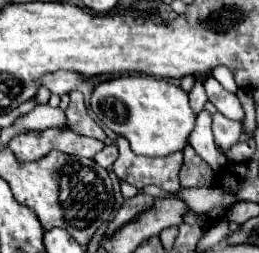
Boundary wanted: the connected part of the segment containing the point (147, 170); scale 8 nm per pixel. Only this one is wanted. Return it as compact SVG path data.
M124 137L116 139L116 147L120 155L112 169L120 181L134 185L138 191L142 191L146 185L158 185L168 193L176 193L180 189L178 171L182 165L182 151L166 155L164 159L144 157L136 155Z

